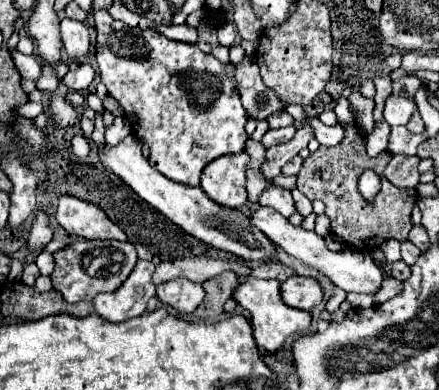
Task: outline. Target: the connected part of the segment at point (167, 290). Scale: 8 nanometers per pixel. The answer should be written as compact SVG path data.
M175 278L157 286L157 298L183 314L191 314L203 302L205 290L201 284L193 284L185 278Z

